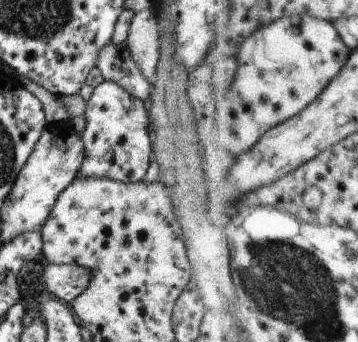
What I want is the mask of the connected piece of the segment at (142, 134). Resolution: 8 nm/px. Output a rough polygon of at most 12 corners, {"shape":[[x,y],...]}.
{"shape":[[104,81],[87,101],[81,178],[144,180],[148,105]]}

